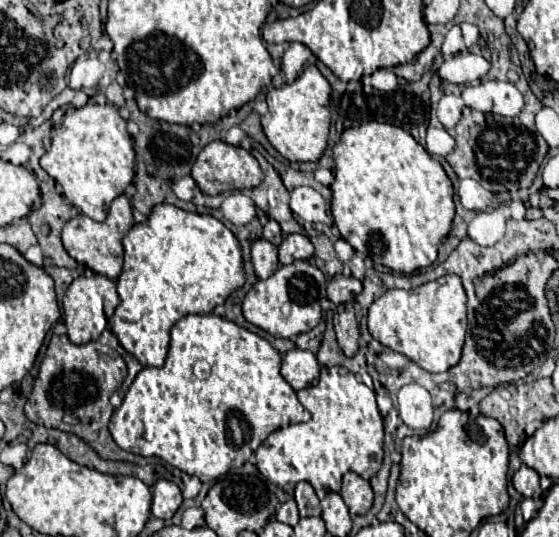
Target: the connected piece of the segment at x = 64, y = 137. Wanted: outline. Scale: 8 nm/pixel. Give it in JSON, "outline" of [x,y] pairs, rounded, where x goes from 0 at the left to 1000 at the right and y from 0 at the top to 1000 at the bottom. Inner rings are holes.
{"outline":[[[200,194],[122,205],[114,227],[93,246],[93,272],[72,294],[72,309],[111,346],[114,365],[157,406],[182,413],[197,376],[215,365],[240,331],[240,276],[222,220]]]}

